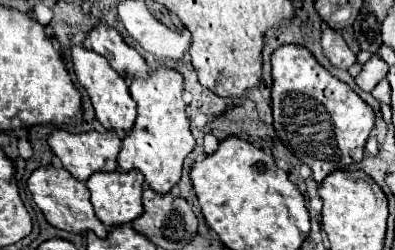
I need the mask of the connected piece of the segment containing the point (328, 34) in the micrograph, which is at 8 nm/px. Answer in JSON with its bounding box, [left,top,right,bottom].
[321,27,357,69]

